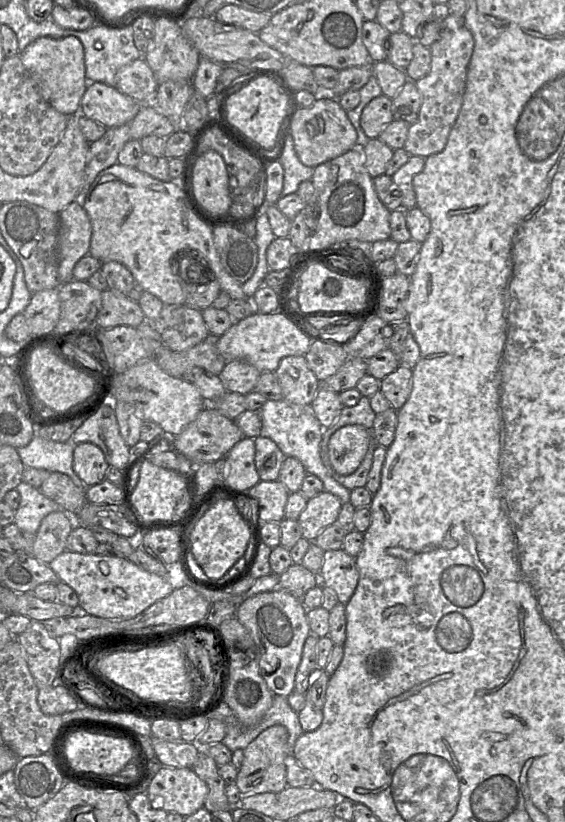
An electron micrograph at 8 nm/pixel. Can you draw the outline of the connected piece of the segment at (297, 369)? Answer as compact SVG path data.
M302 355L283 358L275 374L283 399L300 406L310 406L322 386Z

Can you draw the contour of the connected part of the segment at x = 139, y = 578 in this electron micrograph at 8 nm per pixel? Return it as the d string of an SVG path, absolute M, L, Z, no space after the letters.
M65 550L48 566L56 573L59 581L75 591L80 612L102 618L135 617L174 590L167 577L143 570L130 560L116 555L81 554Z

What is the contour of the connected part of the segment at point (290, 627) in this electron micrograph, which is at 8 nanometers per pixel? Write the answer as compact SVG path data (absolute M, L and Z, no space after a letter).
M281 588L258 593L237 607L235 617L247 629L259 649L260 673L268 688L274 695L287 698L295 690L295 677L304 643L311 633L307 608L302 600Z

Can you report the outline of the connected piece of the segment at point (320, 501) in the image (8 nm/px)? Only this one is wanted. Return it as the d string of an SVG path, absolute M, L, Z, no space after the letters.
M327 491L308 499L298 517L302 537L314 541L325 528L337 521L341 507L340 499Z

